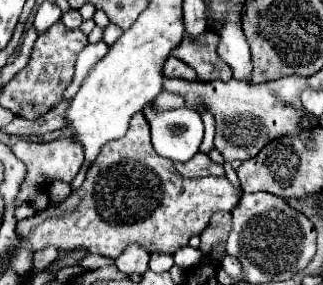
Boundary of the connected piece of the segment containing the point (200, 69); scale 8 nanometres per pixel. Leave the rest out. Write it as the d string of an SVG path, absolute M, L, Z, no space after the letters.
M213 31L203 33L197 41L191 41L187 35L183 37L181 45L173 51L173 55L187 65L191 65L199 81L229 81L233 77L231 67L219 57L217 53L217 43L219 35Z

